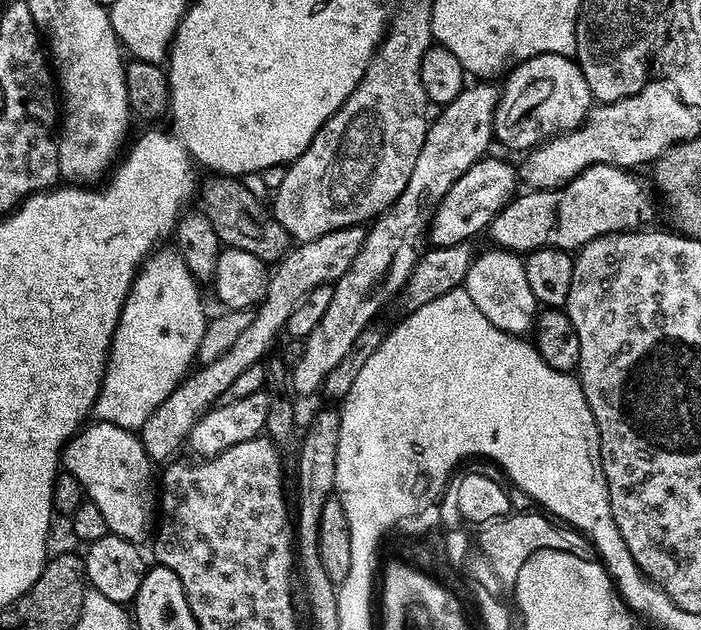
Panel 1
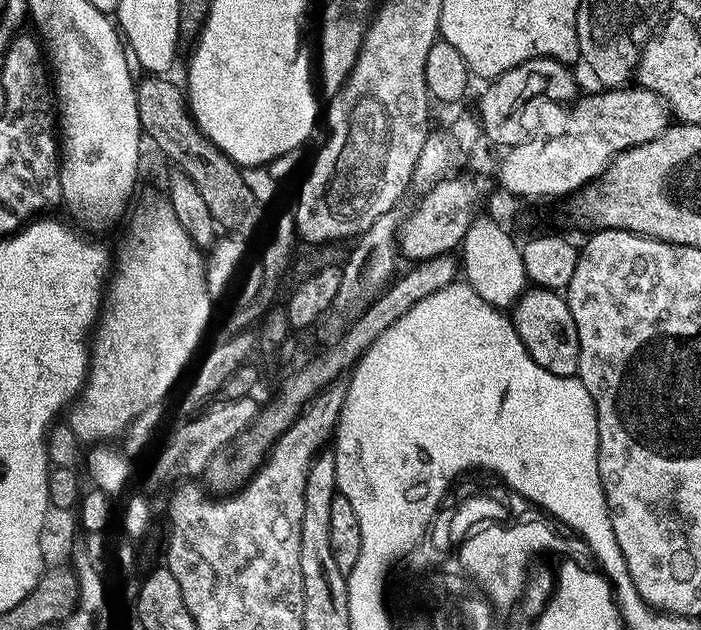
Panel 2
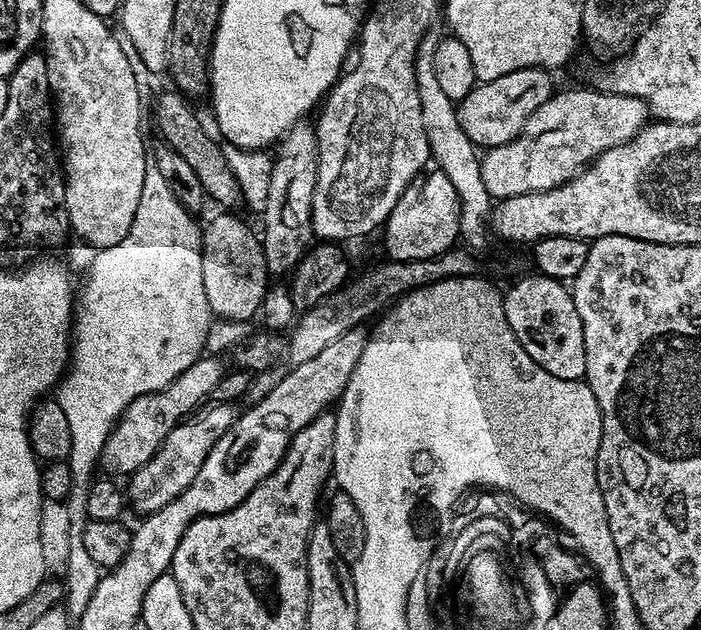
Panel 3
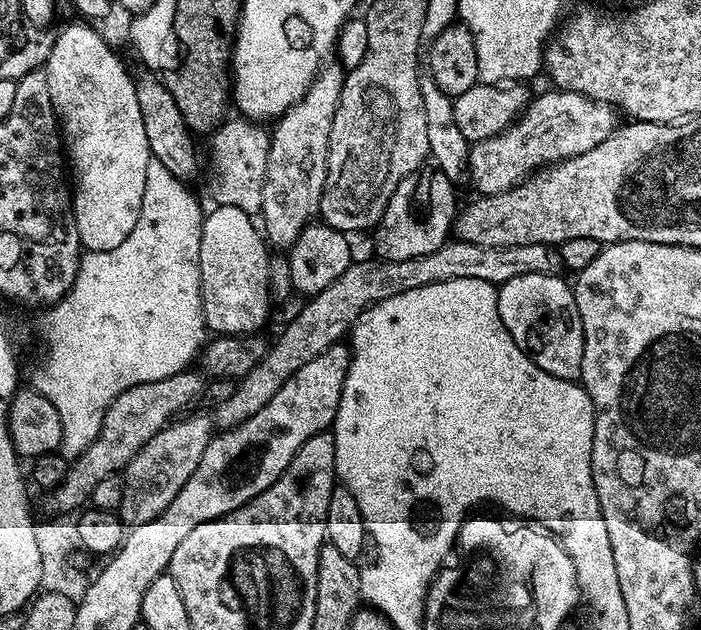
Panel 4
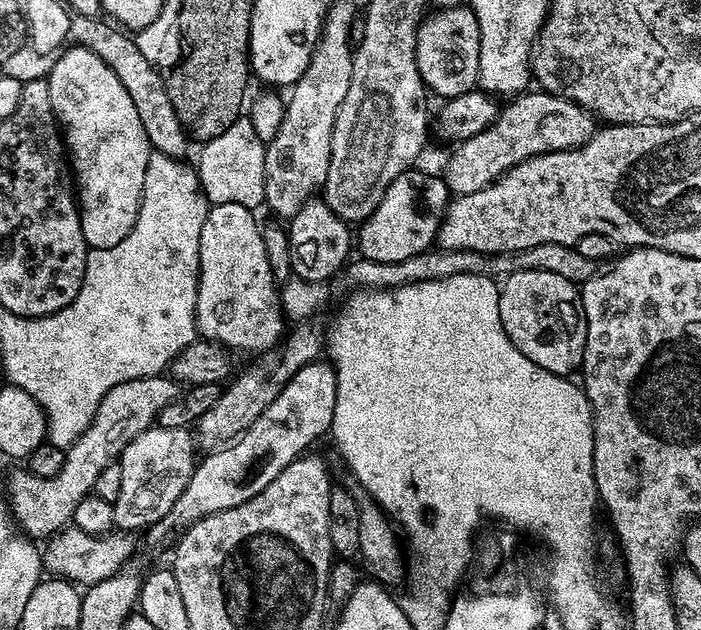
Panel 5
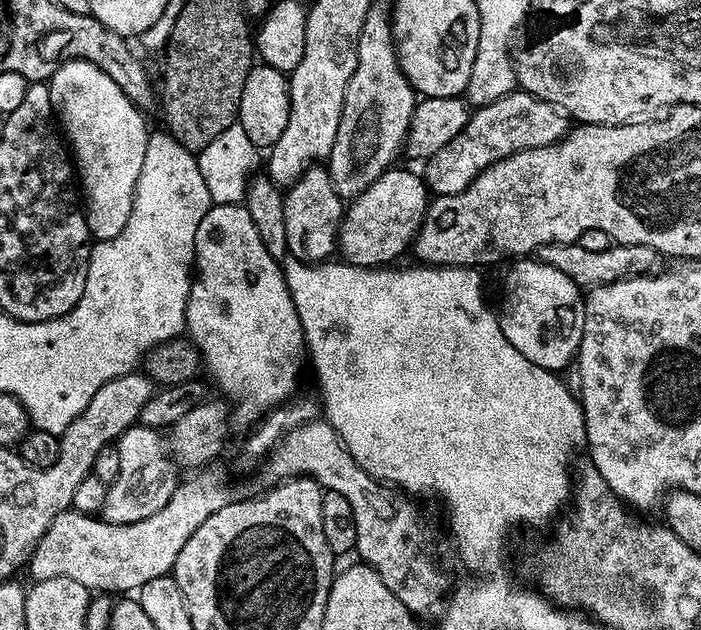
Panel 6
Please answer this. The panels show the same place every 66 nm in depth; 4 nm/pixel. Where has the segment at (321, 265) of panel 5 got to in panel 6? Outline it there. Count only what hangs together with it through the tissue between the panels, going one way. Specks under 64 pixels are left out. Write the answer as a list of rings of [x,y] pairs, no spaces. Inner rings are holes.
[[[313,166],[291,184],[283,193],[285,206],[286,246],[287,255],[303,260],[305,264],[318,264],[329,259],[331,252],[335,253],[340,239],[340,224],[346,211],[345,201],[336,192],[334,182],[330,178],[327,167]]]

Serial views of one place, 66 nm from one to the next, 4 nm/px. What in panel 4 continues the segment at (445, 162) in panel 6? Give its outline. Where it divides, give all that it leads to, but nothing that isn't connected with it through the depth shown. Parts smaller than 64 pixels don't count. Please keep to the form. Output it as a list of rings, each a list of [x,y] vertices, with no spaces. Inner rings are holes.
[[[551,91],[542,93],[537,100],[536,97],[531,99],[519,118],[506,130],[502,130],[502,134],[475,141],[469,147],[466,176],[476,183],[480,196],[502,194],[553,164],[560,164],[563,160],[569,160],[578,154],[586,154],[586,150],[594,150],[598,142],[606,142],[606,138],[610,138],[612,132],[616,131],[618,113],[611,104],[603,104],[577,92]]]

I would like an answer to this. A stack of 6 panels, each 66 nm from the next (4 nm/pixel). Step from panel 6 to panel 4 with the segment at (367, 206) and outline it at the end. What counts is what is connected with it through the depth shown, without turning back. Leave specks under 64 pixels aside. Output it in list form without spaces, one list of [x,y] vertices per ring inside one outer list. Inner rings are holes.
[[[438,170],[410,173],[390,194],[390,202],[374,229],[375,255],[381,260],[405,260],[418,258],[418,254],[431,254],[450,239],[454,221],[458,215],[454,181]]]

